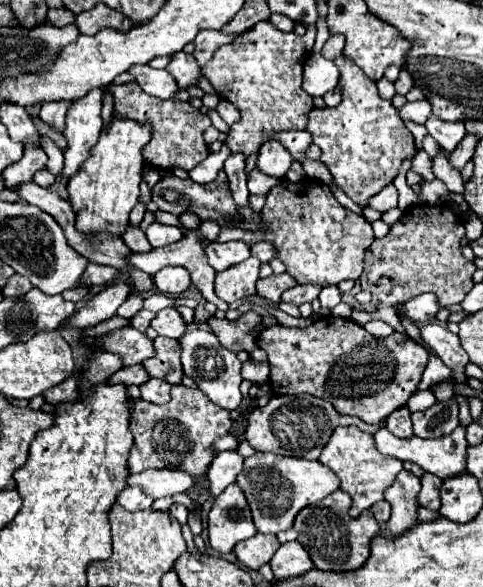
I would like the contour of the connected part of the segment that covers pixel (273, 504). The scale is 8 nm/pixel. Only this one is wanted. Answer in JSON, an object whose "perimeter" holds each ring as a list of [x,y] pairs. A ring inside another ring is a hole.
{"perimeter":[[[254,453],[252,457],[248,457],[236,481],[248,499],[258,533],[274,533],[274,535],[290,529],[300,509],[340,489],[340,479],[336,477],[336,473],[326,465],[322,465],[320,461],[284,457],[274,453]]]}

